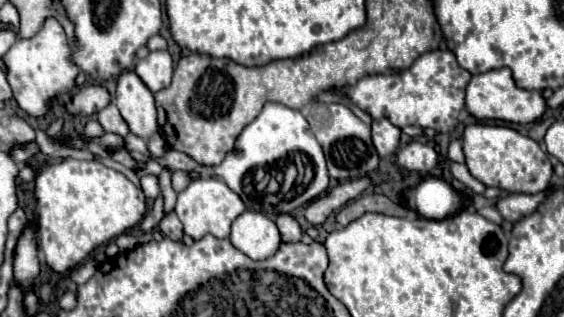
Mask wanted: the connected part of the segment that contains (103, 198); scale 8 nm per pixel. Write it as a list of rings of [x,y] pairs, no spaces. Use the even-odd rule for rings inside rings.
[[[62,159],[60,163],[44,165],[36,175],[34,197],[38,205],[38,245],[44,251],[46,263],[58,273],[74,269],[94,247],[104,245],[112,237],[118,237],[124,231],[136,227],[146,213],[144,193],[134,183],[130,183],[128,177],[118,171],[108,171],[102,163],[96,161]]]

